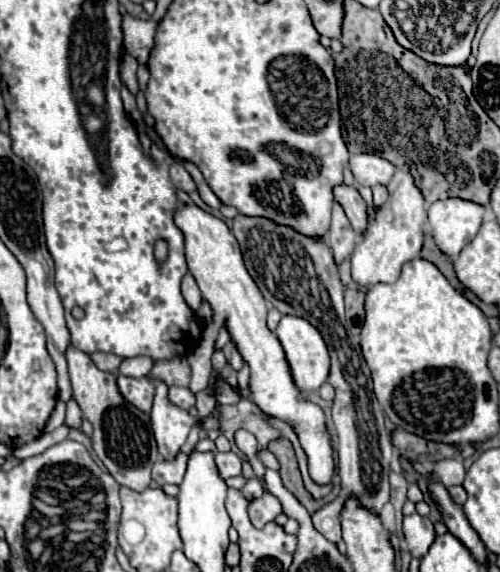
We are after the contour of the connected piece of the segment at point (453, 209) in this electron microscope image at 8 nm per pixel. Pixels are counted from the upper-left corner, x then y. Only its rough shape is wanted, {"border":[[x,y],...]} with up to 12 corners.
{"border":[[446,198],[428,208],[436,246],[452,260],[476,236],[484,206]]}

